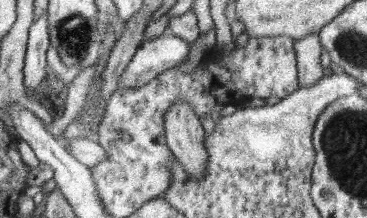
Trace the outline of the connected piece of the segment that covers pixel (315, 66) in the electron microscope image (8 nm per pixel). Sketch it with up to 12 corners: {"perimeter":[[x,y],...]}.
{"perimeter":[[319,33],[296,39],[300,88],[316,85],[323,66]]}

